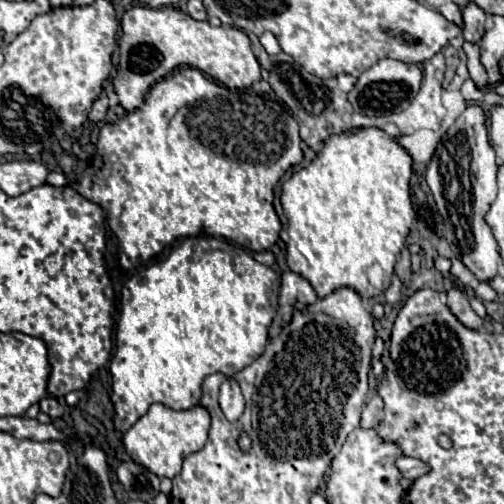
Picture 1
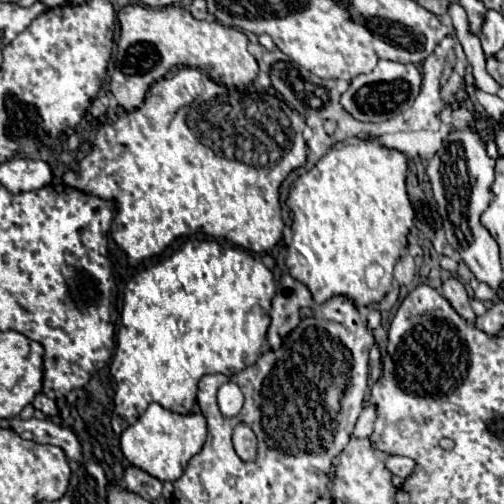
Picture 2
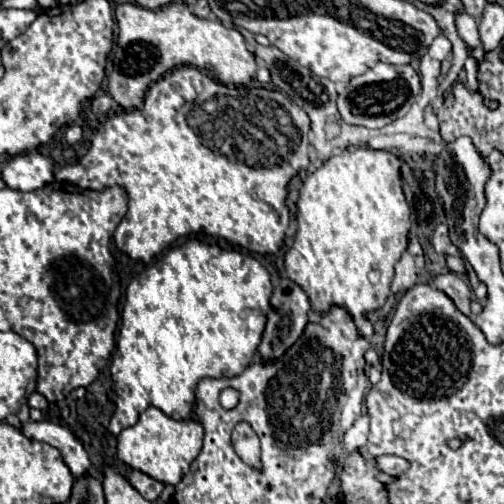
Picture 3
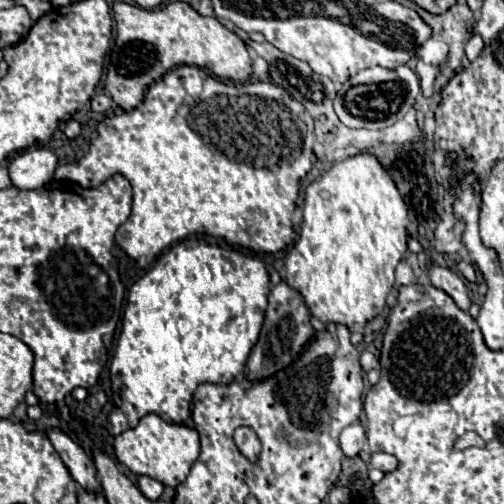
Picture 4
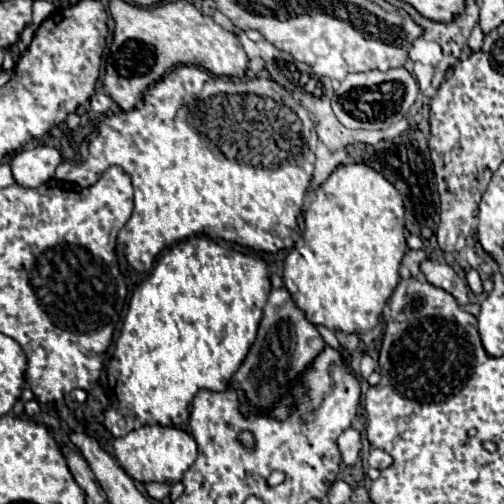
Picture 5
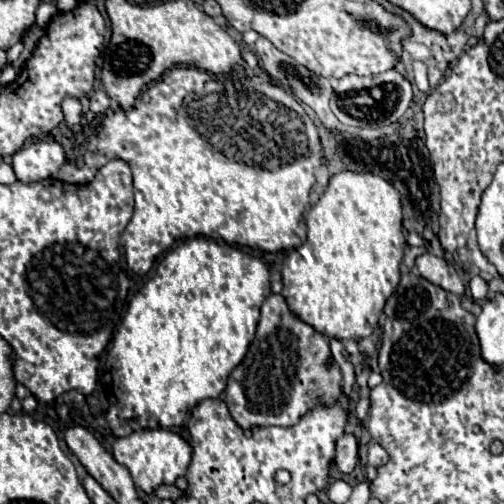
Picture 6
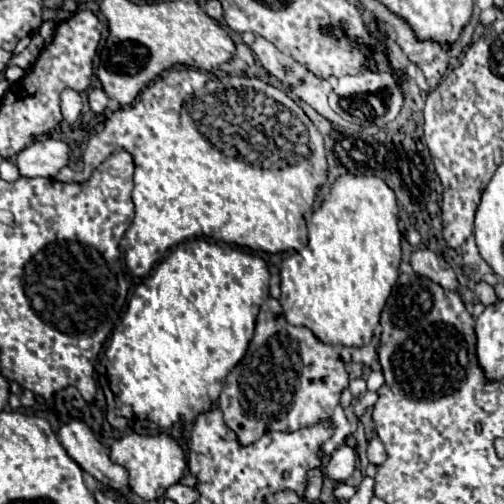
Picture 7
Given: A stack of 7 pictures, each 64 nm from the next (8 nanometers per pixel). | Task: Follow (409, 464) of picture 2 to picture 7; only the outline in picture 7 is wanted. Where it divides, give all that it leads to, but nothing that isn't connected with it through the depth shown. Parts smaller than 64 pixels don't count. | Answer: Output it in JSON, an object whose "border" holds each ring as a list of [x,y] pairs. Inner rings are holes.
{"border":[[[372,434],[372,438],[368,440],[366,456],[368,456],[368,460],[370,460],[372,464],[376,464],[376,466],[386,460],[386,450],[384,450],[384,446],[382,446],[382,442],[380,442],[380,438],[378,438],[376,434]]]}

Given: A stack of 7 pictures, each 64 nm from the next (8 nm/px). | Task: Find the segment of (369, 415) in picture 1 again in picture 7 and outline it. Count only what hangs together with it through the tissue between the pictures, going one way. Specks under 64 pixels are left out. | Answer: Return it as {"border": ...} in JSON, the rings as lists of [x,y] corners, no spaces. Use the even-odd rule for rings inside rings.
{"border":[[[344,444],[334,454],[330,454],[330,460],[324,464],[324,474],[336,484],[346,482],[354,472],[354,464],[356,464],[354,448]]]}

